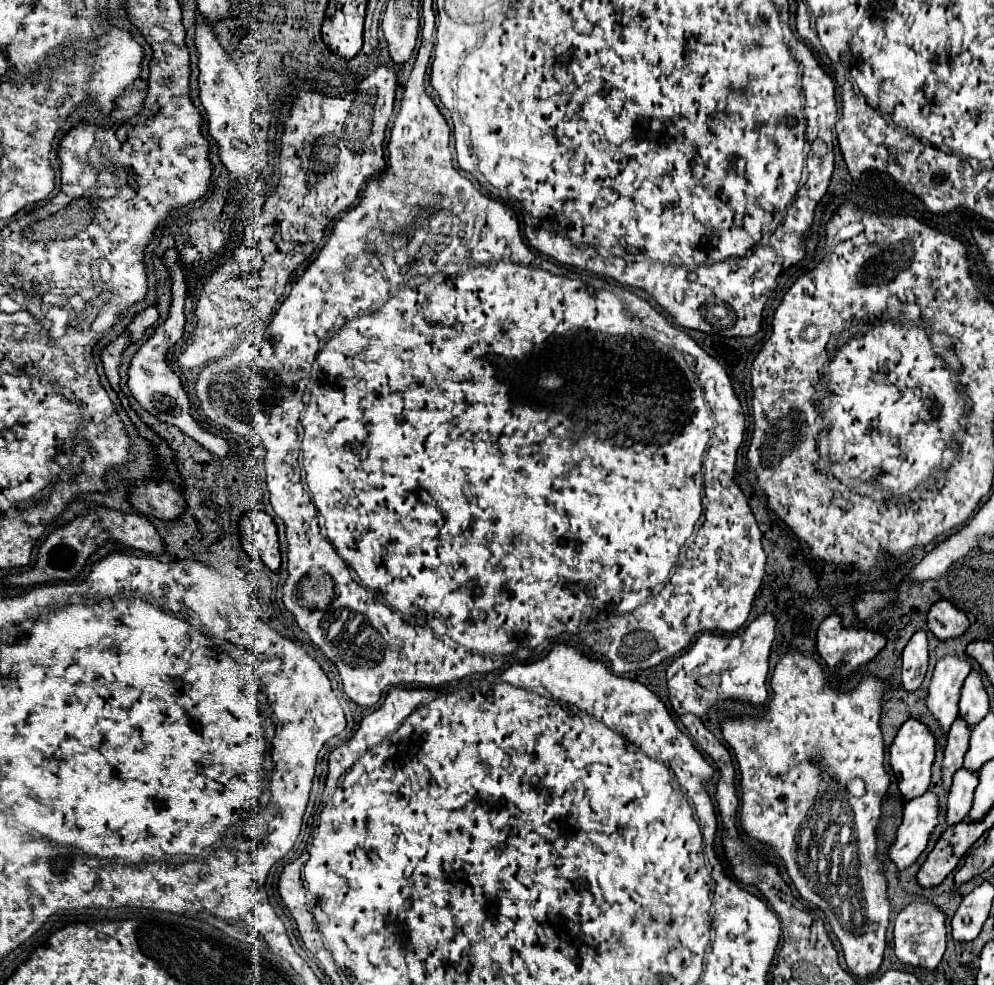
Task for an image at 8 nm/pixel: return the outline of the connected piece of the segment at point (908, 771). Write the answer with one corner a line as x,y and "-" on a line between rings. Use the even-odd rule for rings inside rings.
908,719
900,727
898,735
894,737
894,743
890,745
890,765
892,765
892,771
898,775
898,781
900,781
898,785
900,785
900,791
904,795
904,801
914,799
928,789
934,751
936,751
936,739
922,721

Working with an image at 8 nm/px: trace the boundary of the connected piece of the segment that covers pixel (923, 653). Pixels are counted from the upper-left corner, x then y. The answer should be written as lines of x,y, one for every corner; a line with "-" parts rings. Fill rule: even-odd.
920,629
912,635
908,645
904,647
904,665
902,665
902,681
906,691
916,691
924,681
928,669
928,639
926,629

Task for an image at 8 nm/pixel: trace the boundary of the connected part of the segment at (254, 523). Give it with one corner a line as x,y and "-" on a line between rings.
248,511
239,520
242,548
247,553
247,542
252,541
258,559
272,571
280,569
280,549
278,533
272,517
264,511

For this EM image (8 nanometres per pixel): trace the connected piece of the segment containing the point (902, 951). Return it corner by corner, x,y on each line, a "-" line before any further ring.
912,901
908,903
896,917
894,925
894,943
896,943
896,957
906,961
912,967
936,969
944,951
946,951
946,915
944,911
928,901

